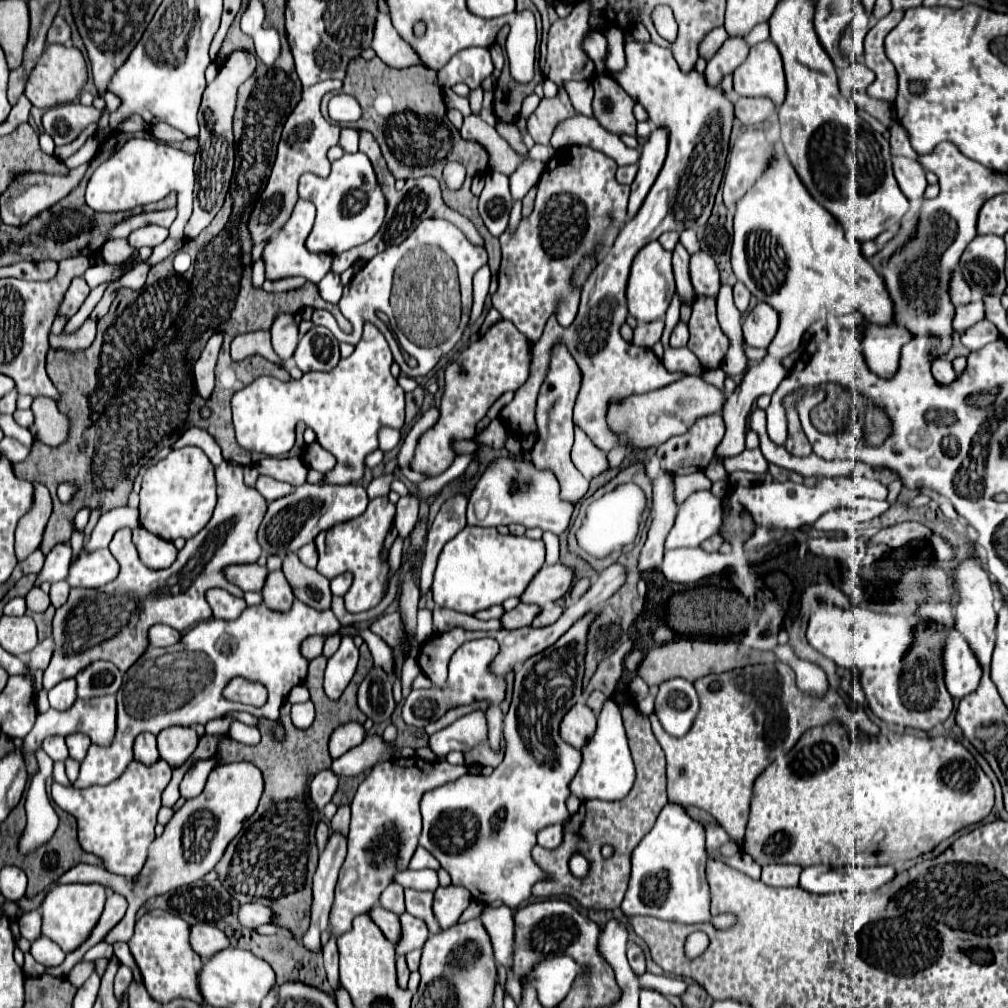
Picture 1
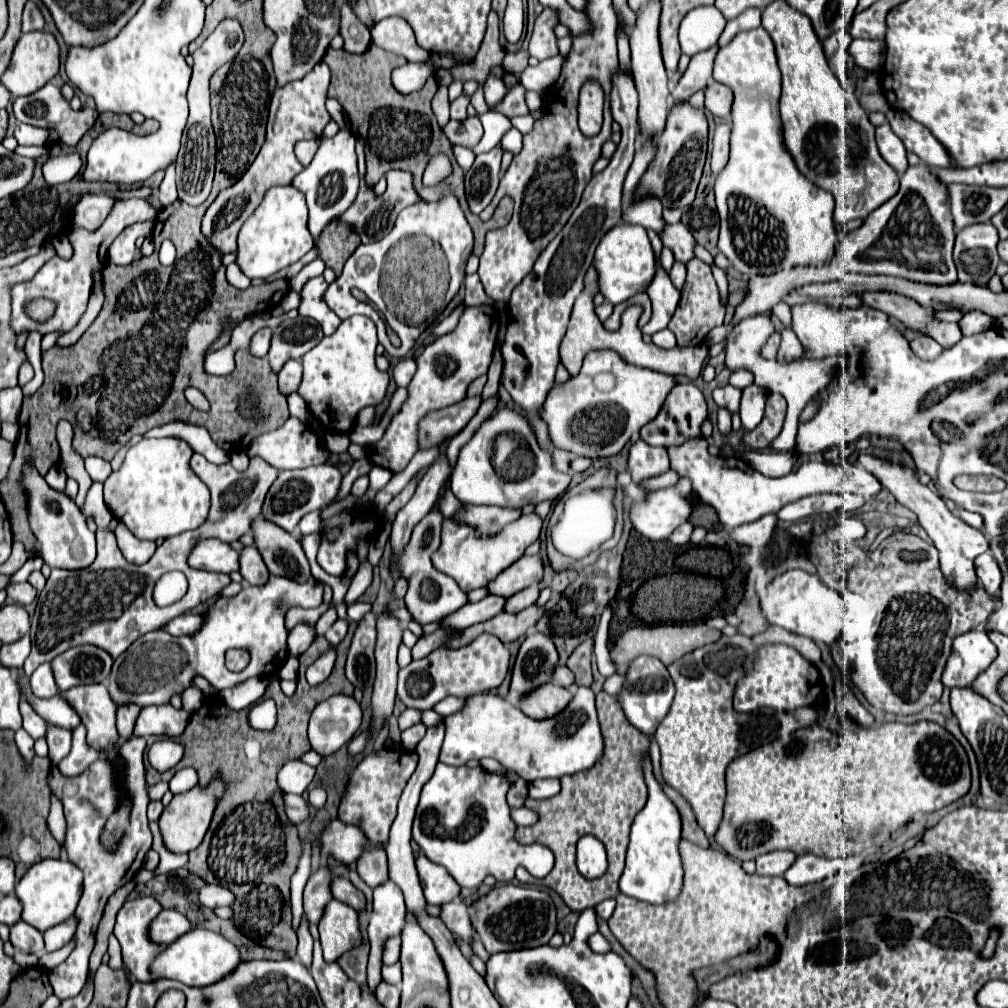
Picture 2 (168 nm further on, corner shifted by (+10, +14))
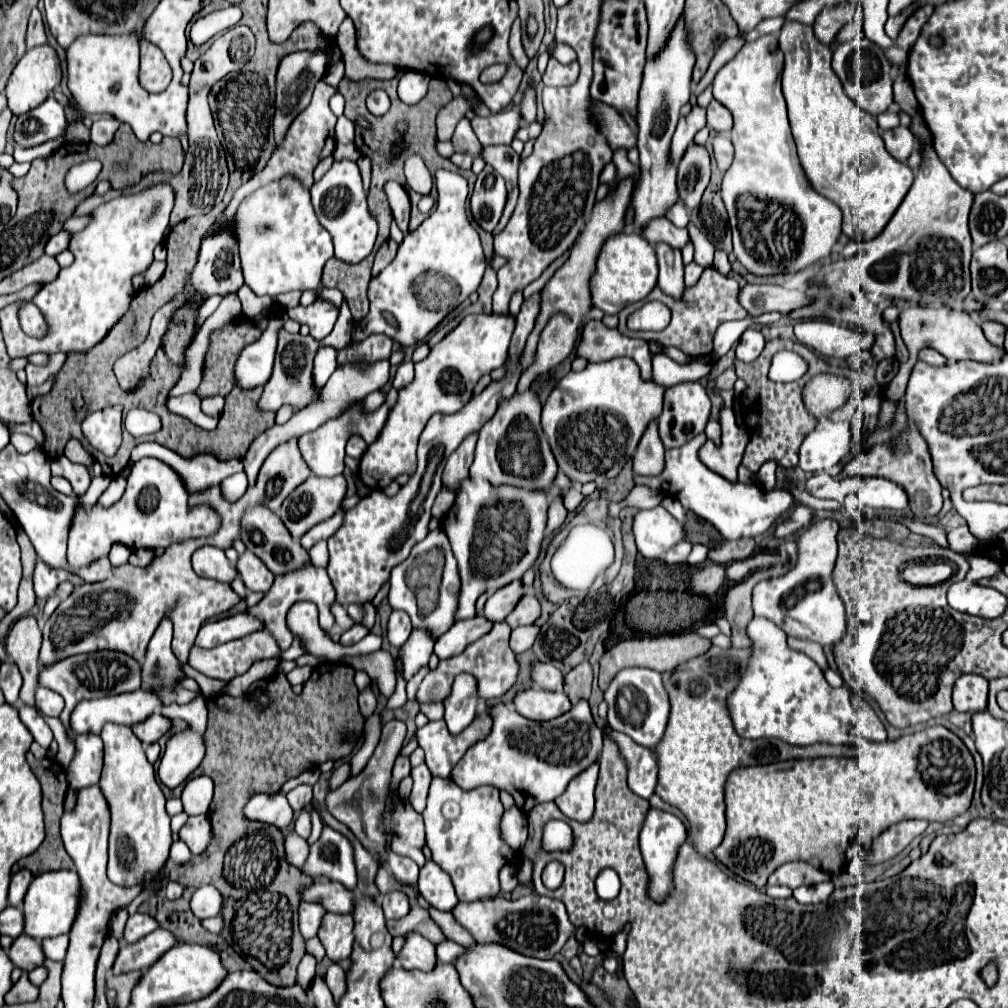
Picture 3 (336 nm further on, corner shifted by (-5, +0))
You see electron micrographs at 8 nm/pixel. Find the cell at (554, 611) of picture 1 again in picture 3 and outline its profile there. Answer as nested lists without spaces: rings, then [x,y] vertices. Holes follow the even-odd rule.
[[[526,592],[516,604],[516,608],[506,616],[506,622],[510,628],[518,628],[518,626],[532,624],[538,616],[540,616],[540,602],[532,592]]]

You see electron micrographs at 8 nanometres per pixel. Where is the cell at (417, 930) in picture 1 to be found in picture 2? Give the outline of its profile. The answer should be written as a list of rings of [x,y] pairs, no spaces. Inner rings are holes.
[[[389,880],[373,890],[373,900],[375,900],[375,910],[369,914],[369,942],[371,942],[371,952],[369,952],[369,966],[367,966],[367,982],[369,988],[377,988],[381,982],[381,968],[383,968],[383,948],[385,942],[393,936],[401,936],[401,928],[405,926],[405,902],[401,896],[401,890]]]

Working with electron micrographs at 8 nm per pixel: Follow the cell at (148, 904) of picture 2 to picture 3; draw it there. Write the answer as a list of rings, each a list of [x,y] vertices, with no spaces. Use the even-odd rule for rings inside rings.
[[[136,912],[136,914],[132,914],[132,916],[128,918],[122,940],[128,942],[128,944],[130,944],[130,942],[136,942],[136,940],[140,940],[144,934],[150,934],[154,928],[156,928],[156,920],[152,920],[150,914],[140,914],[140,912]]]

